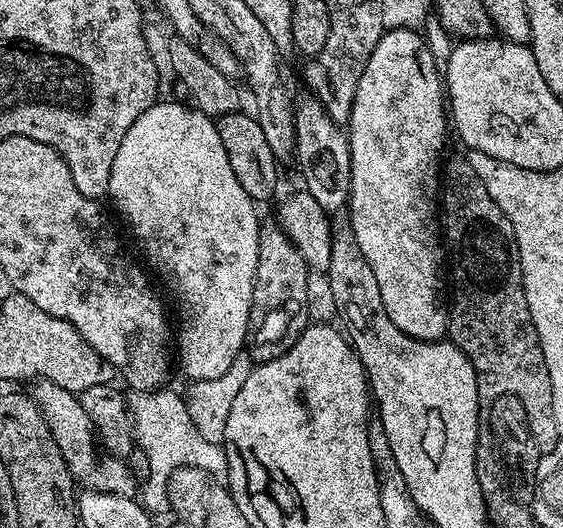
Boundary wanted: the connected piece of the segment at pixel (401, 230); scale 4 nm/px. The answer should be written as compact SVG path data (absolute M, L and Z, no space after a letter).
M398 28L387 30L380 37L376 49L368 57L368 65L360 77L360 85L356 85L356 97L352 101L352 113L348 124L350 140L350 164L352 165L352 181L350 182L350 227L356 233L356 241L364 257L368 257L368 265L372 265L372 273L376 273L376 282L380 285L380 301L384 301L384 309L388 309L388 317L392 317L392 325L413 339L423 339L425 343L441 340L448 331L448 311L442 307L442 267L444 271L444 243L440 238L440 163L442 146L446 143L446 127L448 131L448 103L444 98L444 79L440 68L434 63L430 52L430 44L422 39L417 30Z

